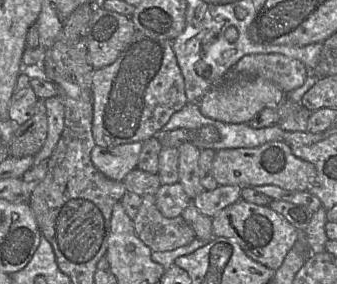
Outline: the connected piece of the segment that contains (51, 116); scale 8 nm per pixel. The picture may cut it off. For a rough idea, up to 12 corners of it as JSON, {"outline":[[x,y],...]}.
{"outline":[[58,96],[44,100],[48,131],[34,165],[52,155],[64,129]]}

